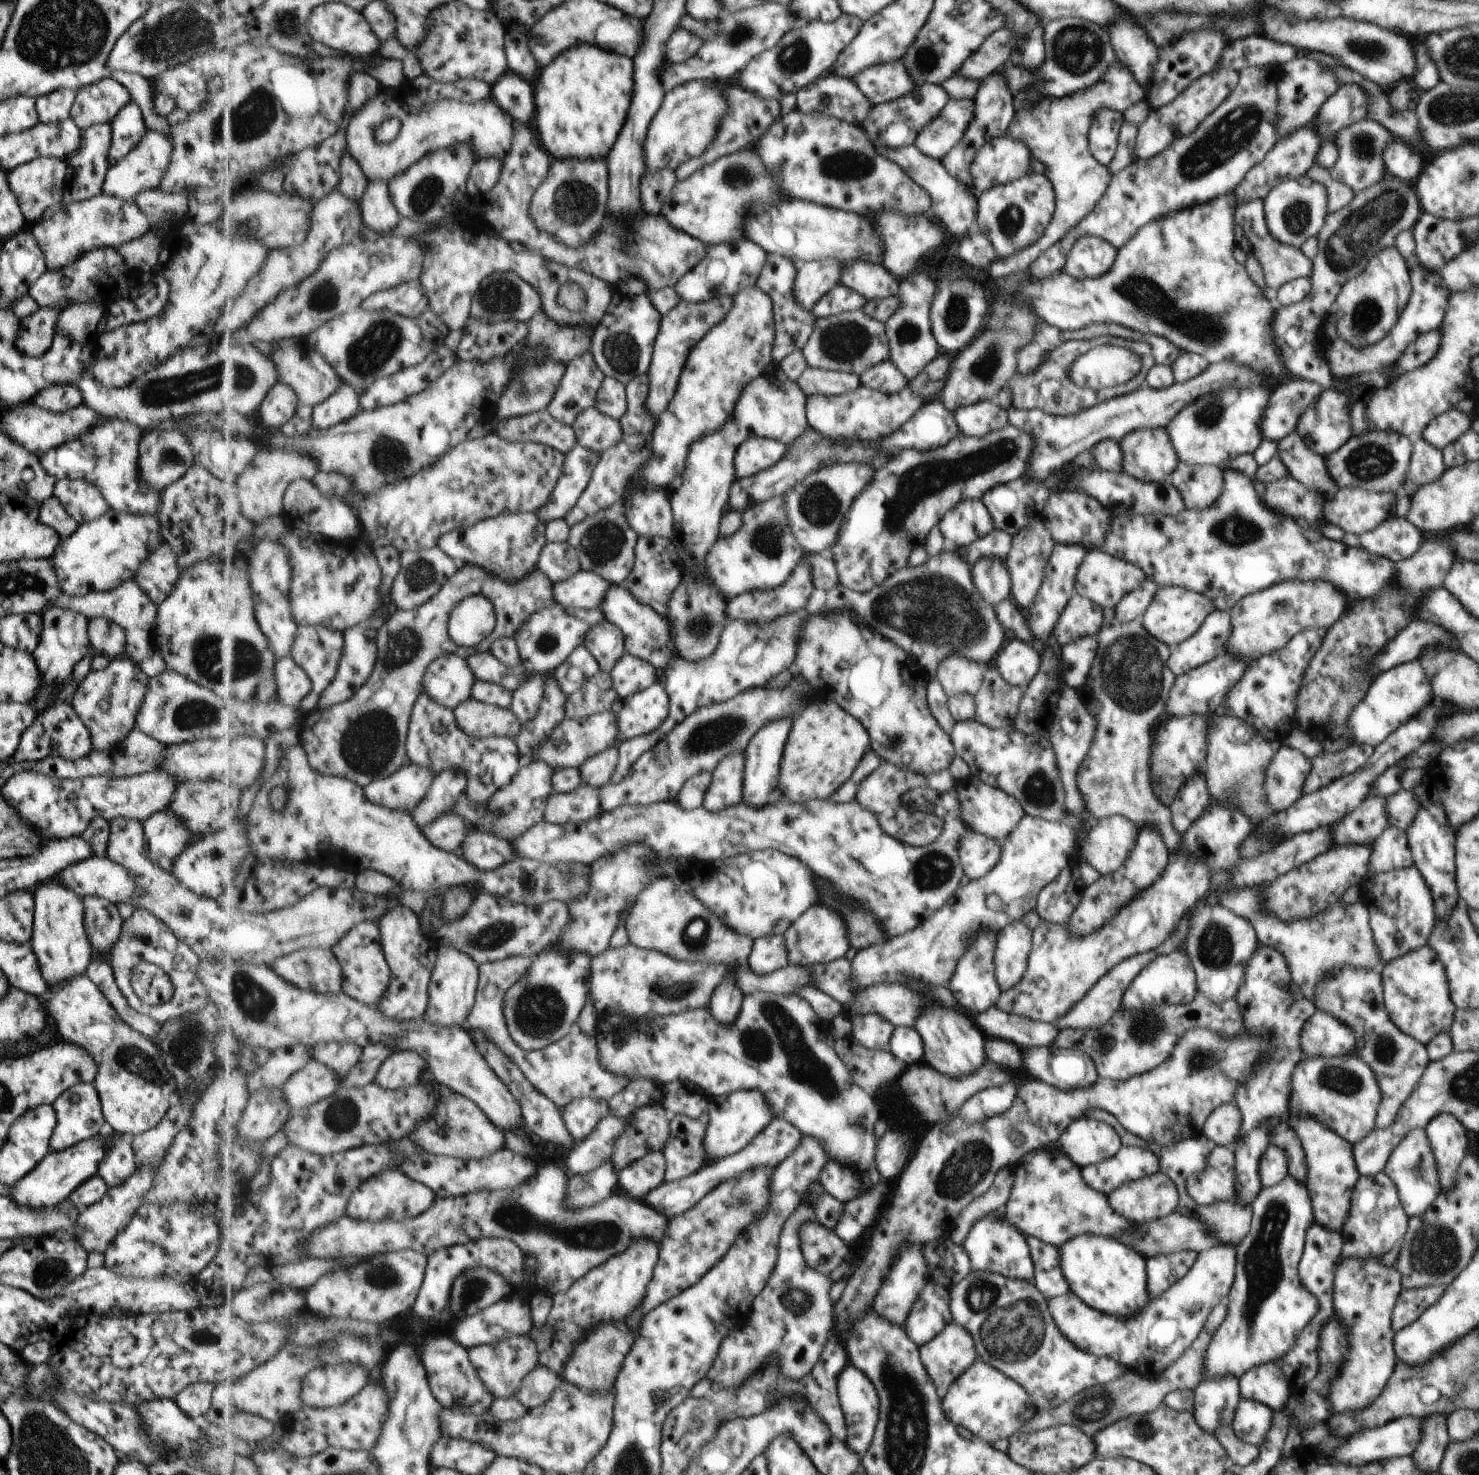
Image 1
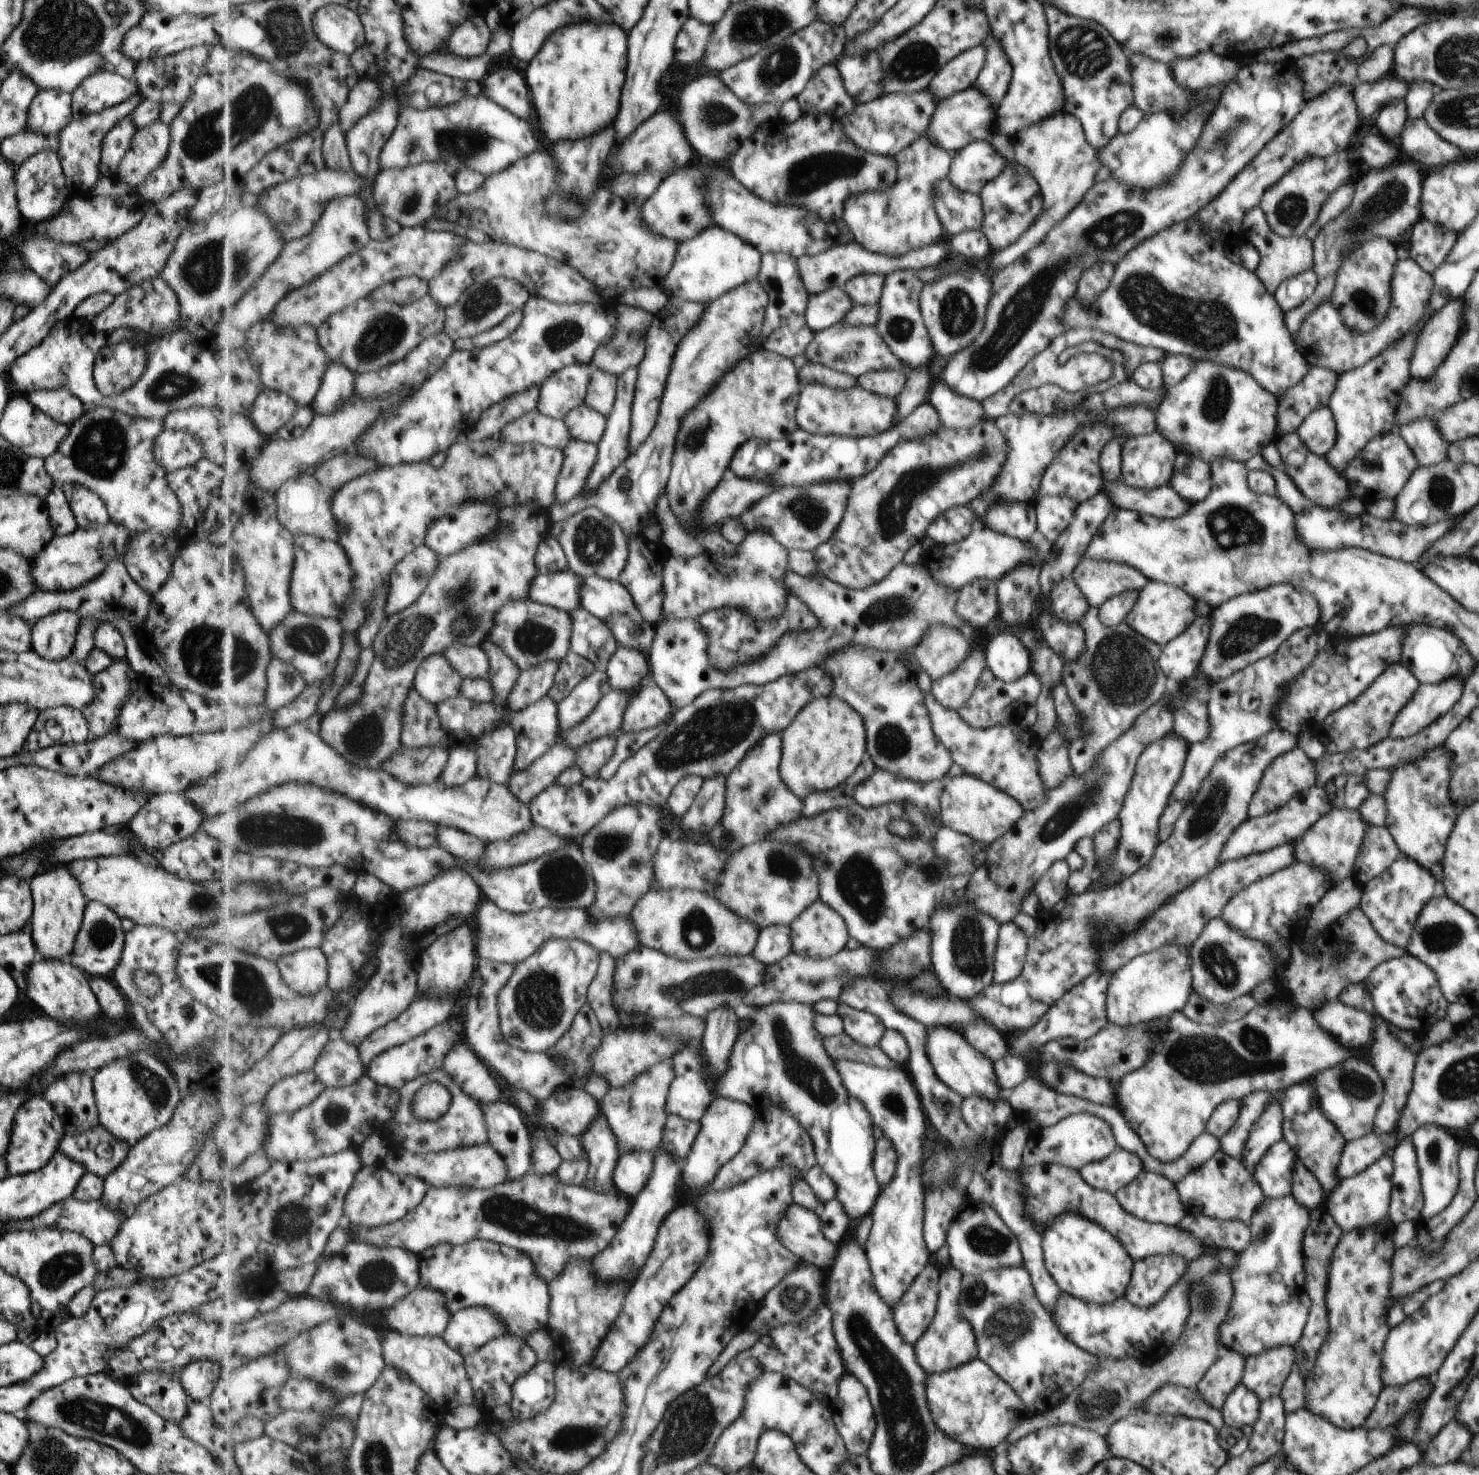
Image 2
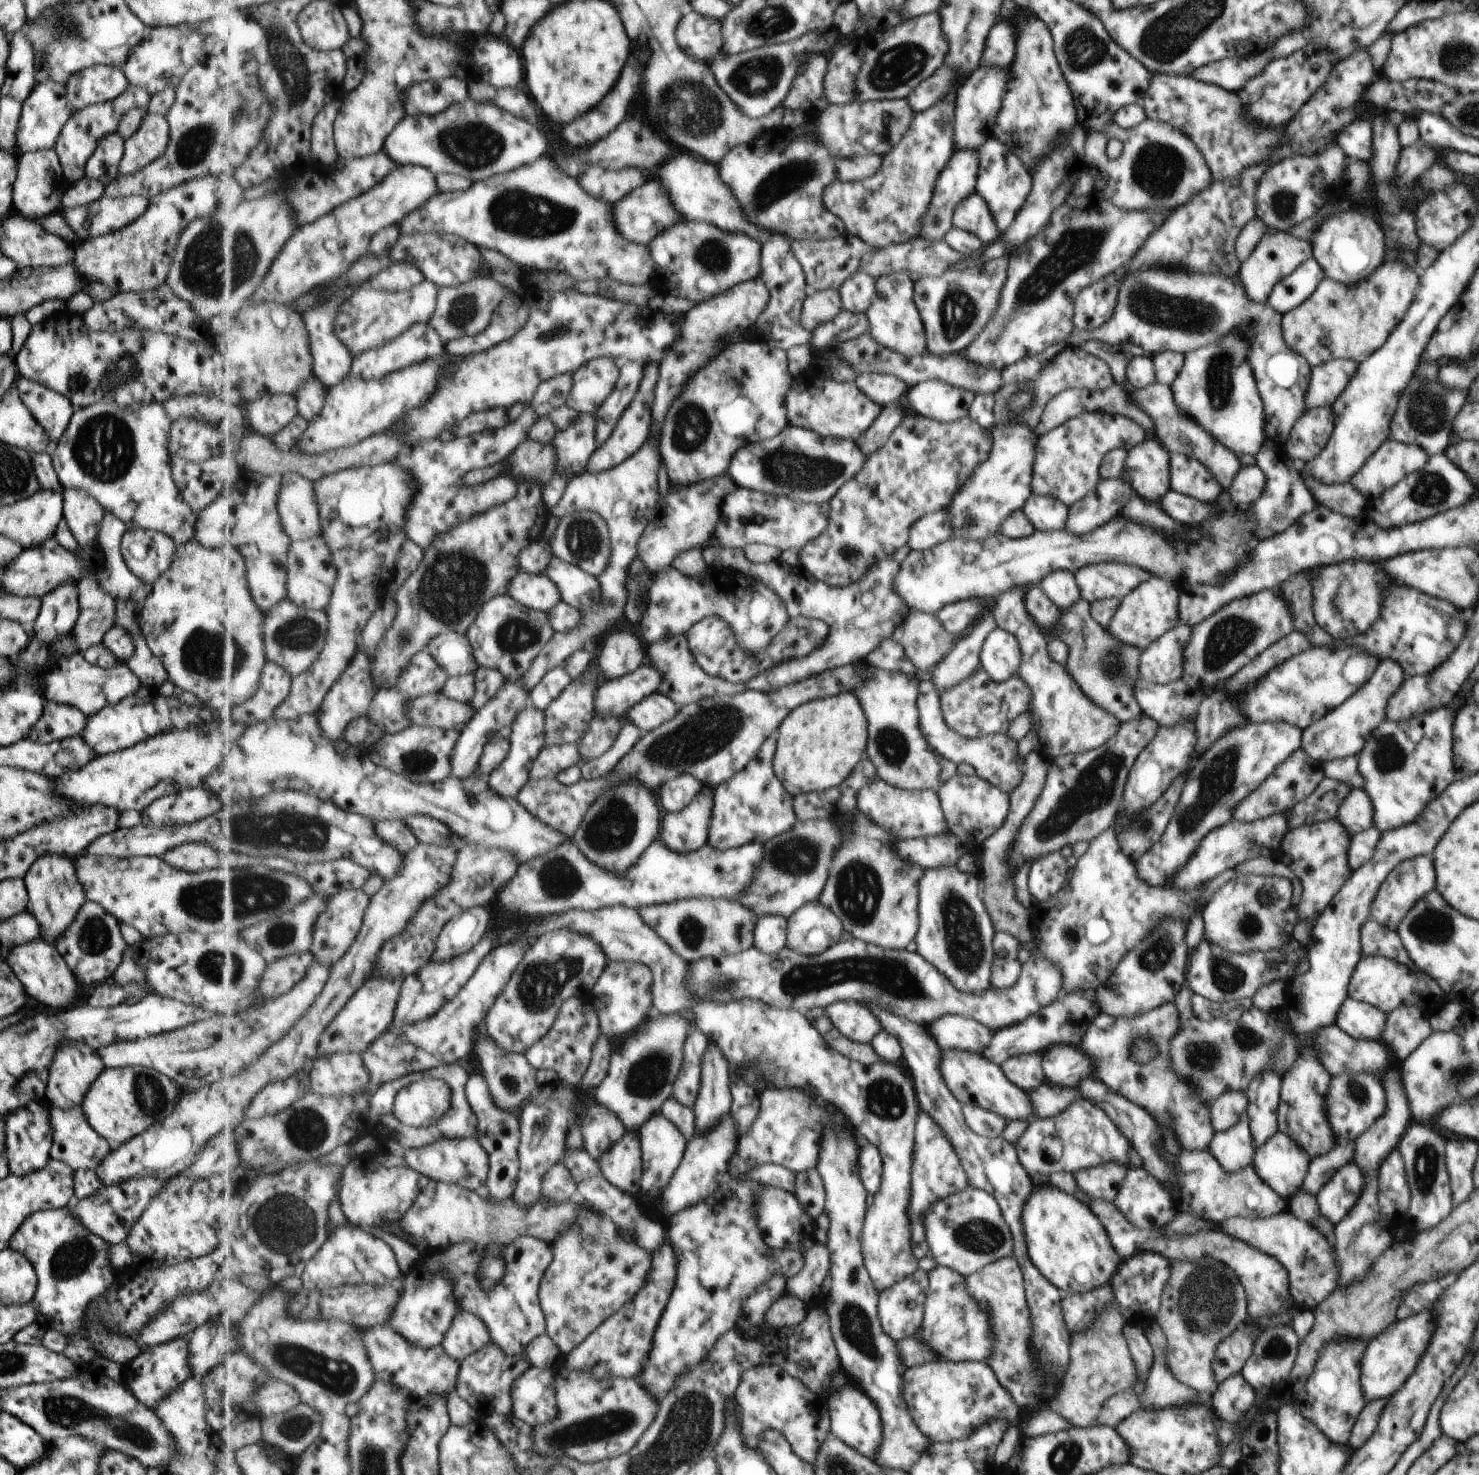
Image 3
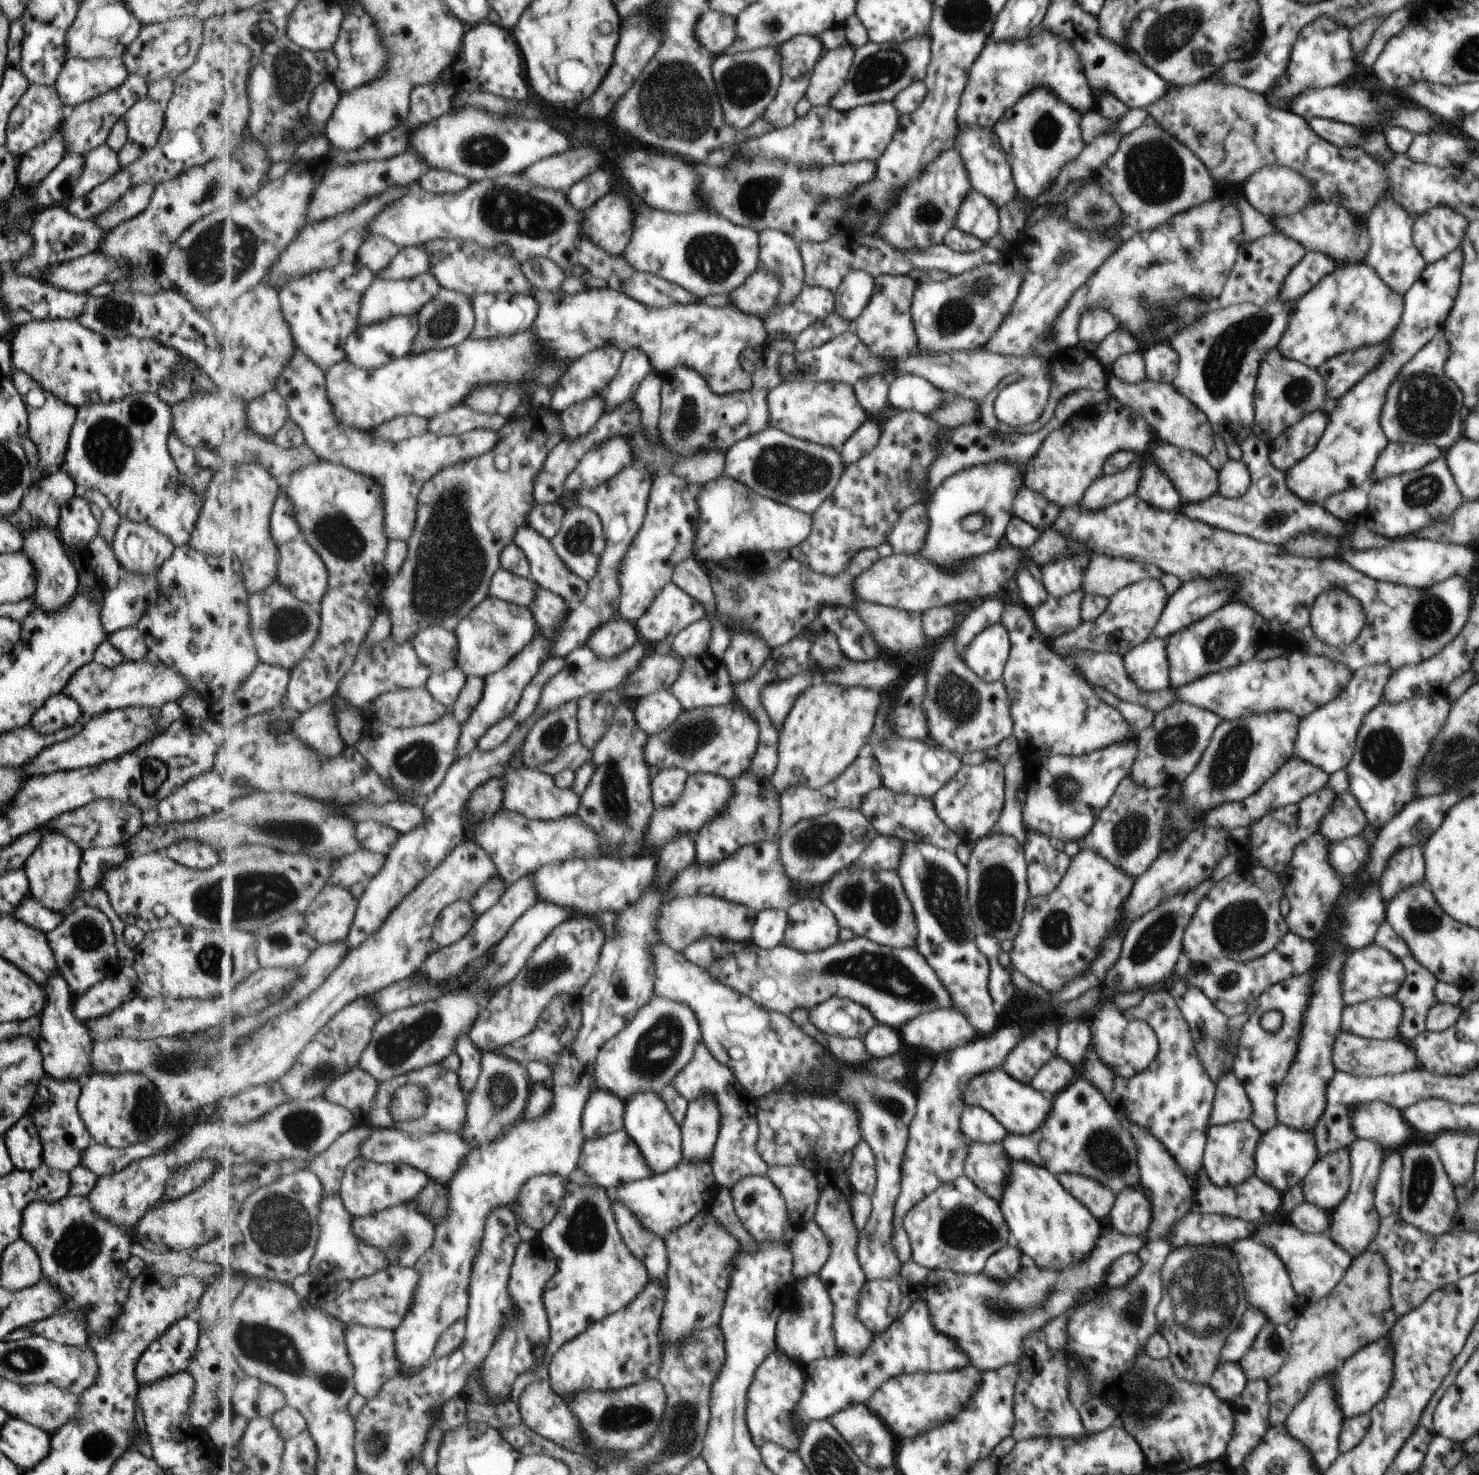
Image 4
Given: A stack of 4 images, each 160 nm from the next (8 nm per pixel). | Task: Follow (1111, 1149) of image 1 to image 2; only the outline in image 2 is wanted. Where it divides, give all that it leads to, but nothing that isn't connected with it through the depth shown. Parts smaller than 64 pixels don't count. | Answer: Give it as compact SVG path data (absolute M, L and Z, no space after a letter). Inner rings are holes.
M1085 1113L1072 1114L1059 1119L1054 1125L1028 1133L1020 1167L1056 1164L1078 1171L1082 1166L1109 1156L1115 1148L1117 1143L1113 1131L1103 1119Z

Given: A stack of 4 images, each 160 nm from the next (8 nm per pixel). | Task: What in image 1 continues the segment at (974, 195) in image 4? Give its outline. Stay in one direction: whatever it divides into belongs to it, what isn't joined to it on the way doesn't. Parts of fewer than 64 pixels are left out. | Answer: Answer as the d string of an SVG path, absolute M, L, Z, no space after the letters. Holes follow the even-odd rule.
M879 145L876 149L891 162L902 167L920 187L923 187L923 190L926 190L932 200L931 215L946 231L959 238L974 231L977 221L977 197L973 196L958 179L953 178L938 159L924 155L915 145L899 149Z

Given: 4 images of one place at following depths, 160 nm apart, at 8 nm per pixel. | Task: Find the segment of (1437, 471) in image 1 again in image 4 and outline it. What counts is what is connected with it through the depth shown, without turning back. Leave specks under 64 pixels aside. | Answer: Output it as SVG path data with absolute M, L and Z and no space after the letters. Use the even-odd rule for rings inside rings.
M1441 332L1435 336L1388 387L1379 420L1389 441L1416 445L1433 445L1445 451L1461 436L1461 390L1446 377L1445 364L1450 347Z

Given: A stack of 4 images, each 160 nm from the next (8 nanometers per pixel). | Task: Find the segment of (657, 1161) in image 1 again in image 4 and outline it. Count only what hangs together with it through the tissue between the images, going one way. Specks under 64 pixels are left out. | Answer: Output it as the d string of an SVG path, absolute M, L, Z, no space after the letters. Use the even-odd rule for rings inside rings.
M625 1129L604 1137L586 1139L579 1168L589 1175L595 1184L612 1192L621 1185L634 1183L653 1175L638 1143Z

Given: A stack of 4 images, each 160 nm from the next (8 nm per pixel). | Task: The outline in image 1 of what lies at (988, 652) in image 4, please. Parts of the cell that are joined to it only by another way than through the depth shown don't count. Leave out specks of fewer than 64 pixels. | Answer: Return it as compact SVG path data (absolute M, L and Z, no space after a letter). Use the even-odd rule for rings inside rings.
M1013 638L1003 646L994 666L1011 685L1025 688L1041 669L1041 658L1029 643Z

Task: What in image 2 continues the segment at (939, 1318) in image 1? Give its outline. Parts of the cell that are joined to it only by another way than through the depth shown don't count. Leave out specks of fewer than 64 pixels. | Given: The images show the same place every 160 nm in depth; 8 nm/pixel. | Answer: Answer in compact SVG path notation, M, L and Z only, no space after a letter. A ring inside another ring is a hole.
M927 1264L903 1298L891 1307L899 1334L911 1346L926 1332L935 1318L939 1298L938 1278L939 1270Z

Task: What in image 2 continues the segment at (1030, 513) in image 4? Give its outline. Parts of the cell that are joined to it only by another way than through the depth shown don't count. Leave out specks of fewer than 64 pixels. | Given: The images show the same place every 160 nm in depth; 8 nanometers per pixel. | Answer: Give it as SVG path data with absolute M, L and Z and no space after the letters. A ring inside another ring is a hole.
M1038 495L1033 503L1037 535L1050 543L1067 530L1079 504L1069 497L1049 495Z

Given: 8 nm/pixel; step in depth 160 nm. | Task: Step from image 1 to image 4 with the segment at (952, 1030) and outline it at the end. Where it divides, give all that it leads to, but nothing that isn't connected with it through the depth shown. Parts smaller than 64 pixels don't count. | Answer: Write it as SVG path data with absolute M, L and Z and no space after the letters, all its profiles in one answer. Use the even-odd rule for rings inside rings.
M1001 1067L971 1077L964 1086L962 1101L965 1105L982 1107L983 1110L990 1111L1004 1126L1007 1135L1029 1134L1038 1129L1051 1104L1051 1101L1043 1098L1030 1084L1020 1083L1018 1079L1011 1078Z

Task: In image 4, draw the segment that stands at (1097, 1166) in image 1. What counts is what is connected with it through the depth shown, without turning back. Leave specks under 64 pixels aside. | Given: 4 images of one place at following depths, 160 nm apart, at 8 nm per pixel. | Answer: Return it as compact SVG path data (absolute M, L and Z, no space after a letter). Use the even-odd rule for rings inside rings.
M1061 1173L1057 1179L1096 1219L1101 1221L1103 1217L1109 1217L1116 1199L1109 1187L1097 1179L1075 1173Z

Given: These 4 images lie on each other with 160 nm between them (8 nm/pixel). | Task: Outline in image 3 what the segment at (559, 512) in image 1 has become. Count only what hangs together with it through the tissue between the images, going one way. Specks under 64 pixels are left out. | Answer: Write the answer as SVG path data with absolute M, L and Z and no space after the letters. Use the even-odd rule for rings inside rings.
M582 413L573 426L560 430L554 438L558 466L568 477L582 476L587 472L590 460L598 449L597 428L596 416Z

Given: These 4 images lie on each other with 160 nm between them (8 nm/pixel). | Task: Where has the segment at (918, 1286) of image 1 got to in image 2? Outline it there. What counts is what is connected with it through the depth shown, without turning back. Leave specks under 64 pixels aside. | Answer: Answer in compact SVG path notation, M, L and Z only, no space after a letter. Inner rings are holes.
M835 1061L836 1067L842 1074L843 1082L851 1096L858 1098L872 1114L874 1124L879 1126L883 1136L887 1137L895 1146L897 1166L894 1170L894 1178L882 1190L878 1201L871 1212L872 1227L866 1244L866 1253L870 1259L870 1267L874 1274L874 1283L887 1303L888 1307L894 1307L903 1298L904 1293L916 1280L919 1273L926 1268L931 1252L924 1243L924 1236L921 1236L921 1224L924 1221L924 1188L921 1188L921 1164L922 1146L925 1138L925 1118L921 1114L919 1098L907 1080L907 1076L899 1069L888 1069L866 1065L853 1061Z

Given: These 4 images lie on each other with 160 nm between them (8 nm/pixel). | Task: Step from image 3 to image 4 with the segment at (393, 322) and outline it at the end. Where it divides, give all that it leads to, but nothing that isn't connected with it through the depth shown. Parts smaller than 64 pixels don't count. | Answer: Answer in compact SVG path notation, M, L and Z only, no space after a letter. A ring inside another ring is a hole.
M429 271L421 276L402 280L390 281L377 277L371 286L366 290L360 302L359 326L371 326L383 321L389 321L391 317L418 316L422 308L438 296L442 286L435 275Z

